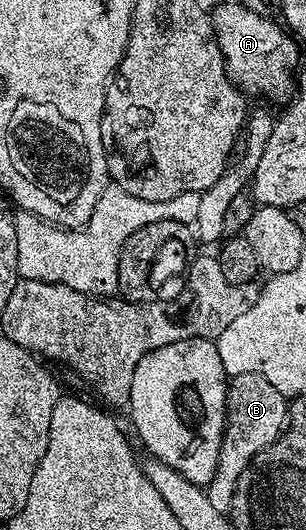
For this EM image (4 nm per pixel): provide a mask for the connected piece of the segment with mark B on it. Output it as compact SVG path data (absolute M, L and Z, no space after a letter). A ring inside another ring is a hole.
M255 373L234 375L228 380L225 393L225 432L221 438L219 461L215 465L215 477L207 485L211 506L228 512L233 506L235 489L243 469L281 436L287 422L287 399L267 381L267 377Z

